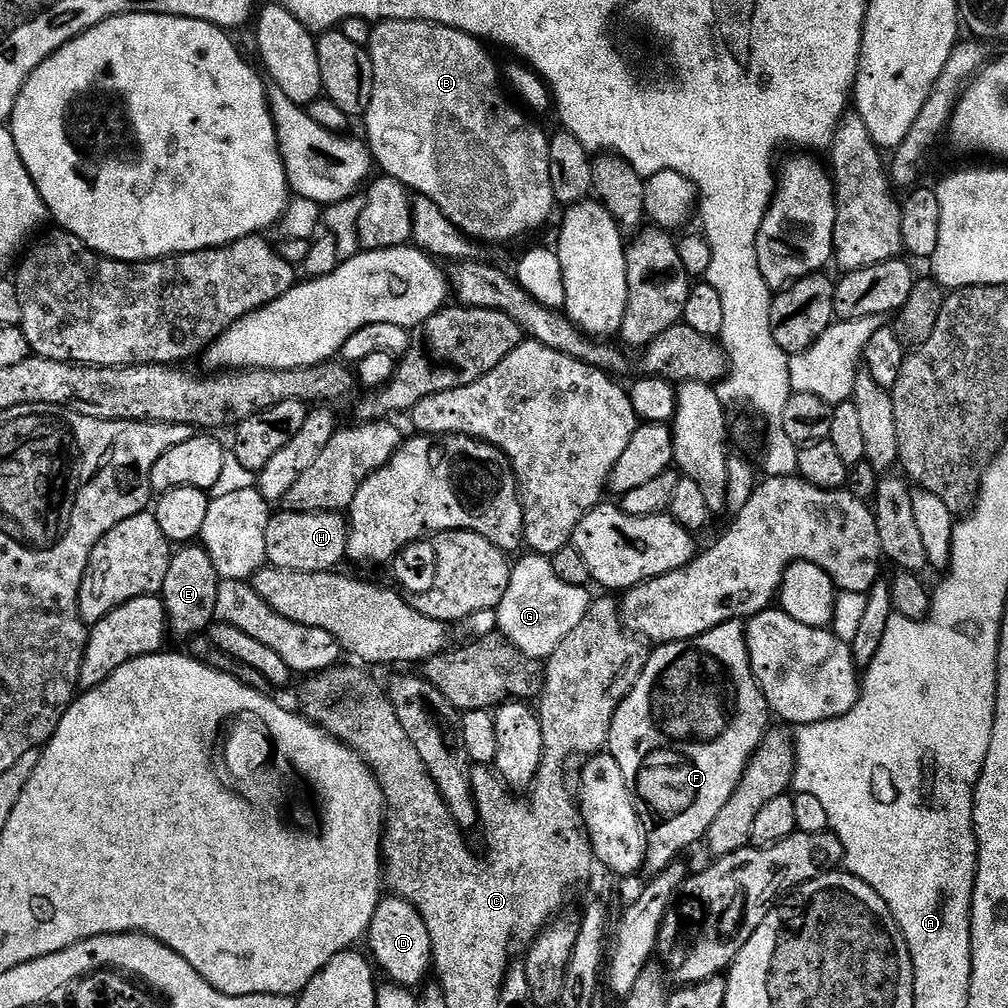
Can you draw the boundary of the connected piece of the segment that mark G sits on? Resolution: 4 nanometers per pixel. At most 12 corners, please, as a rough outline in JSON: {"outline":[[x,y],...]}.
{"outline":[[551,561],[516,562],[497,631],[546,660],[582,622],[587,587]]}

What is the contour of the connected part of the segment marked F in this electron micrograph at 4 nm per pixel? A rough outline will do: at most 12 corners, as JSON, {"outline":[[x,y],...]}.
{"outline":[[746,628],[651,649],[607,746],[645,873],[705,839],[770,728]]}

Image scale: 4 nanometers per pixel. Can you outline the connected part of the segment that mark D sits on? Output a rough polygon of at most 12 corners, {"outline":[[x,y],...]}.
{"outline":[[402,896],[381,899],[367,951],[391,983],[433,971],[430,930]]}

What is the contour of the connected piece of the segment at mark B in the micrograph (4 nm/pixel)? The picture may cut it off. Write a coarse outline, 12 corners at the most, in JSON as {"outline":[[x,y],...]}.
{"outline":[[379,21],[383,175],[471,239],[542,227],[550,136],[477,37]]}

